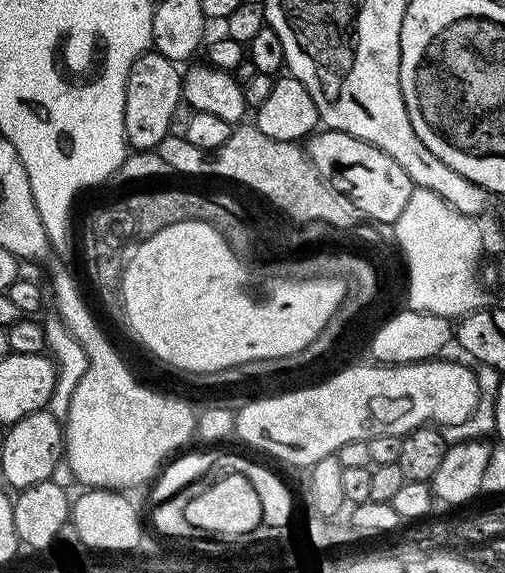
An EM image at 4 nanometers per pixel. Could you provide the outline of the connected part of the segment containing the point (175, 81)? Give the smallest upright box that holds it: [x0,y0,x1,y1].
[125,50,182,151]

